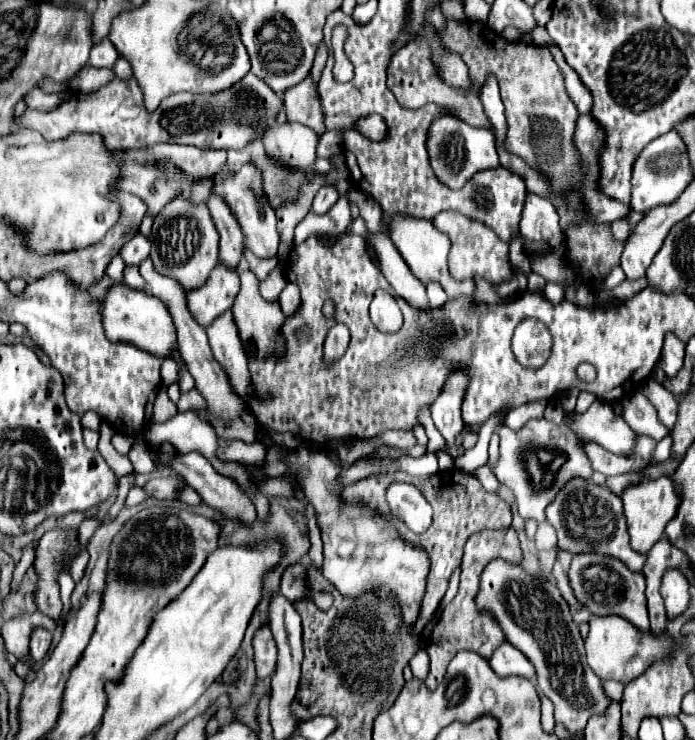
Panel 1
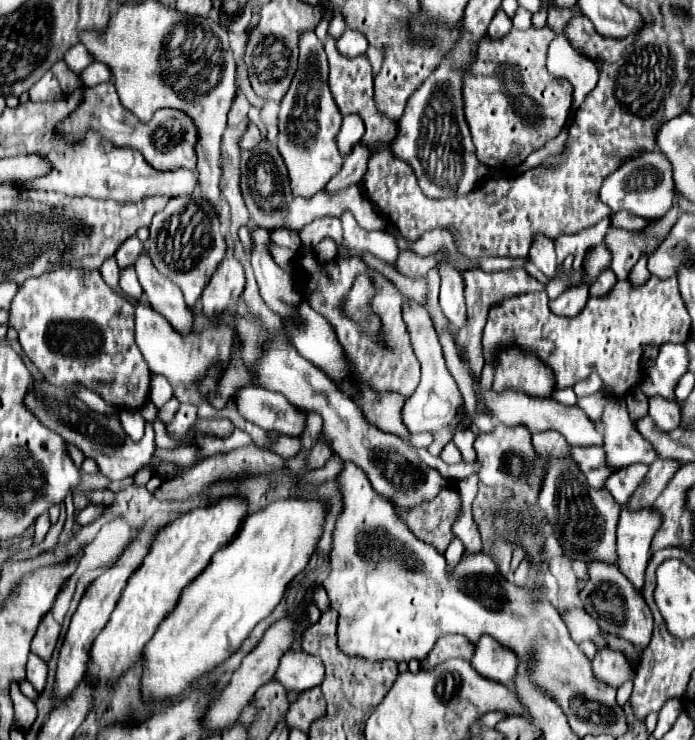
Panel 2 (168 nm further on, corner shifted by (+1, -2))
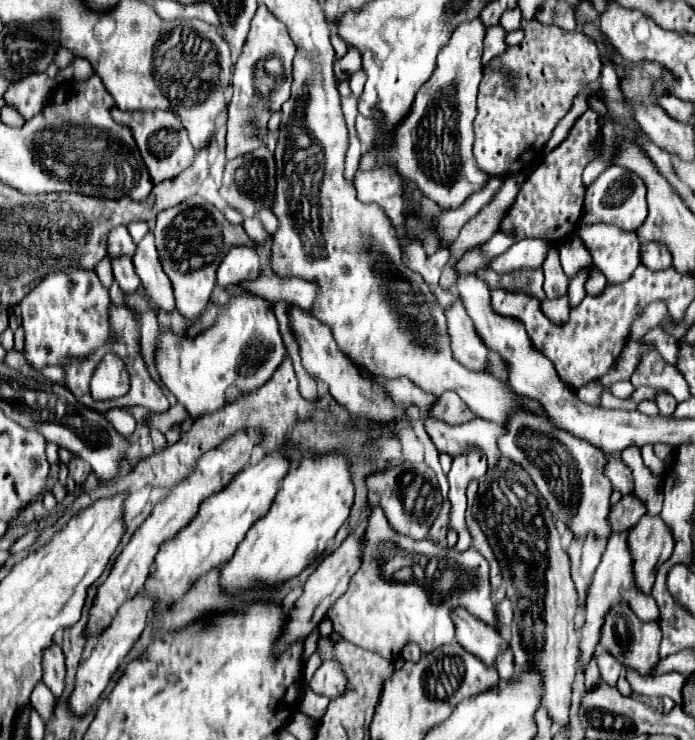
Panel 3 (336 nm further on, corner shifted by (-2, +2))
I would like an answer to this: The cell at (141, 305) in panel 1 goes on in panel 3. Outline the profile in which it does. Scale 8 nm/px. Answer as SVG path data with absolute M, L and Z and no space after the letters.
M231 296L229 302L219 310L217 320L201 330L195 338L187 338L183 334L175 334L169 328L159 328L159 350L157 350L157 372L171 394L185 406L191 420L199 420L207 414L221 410L227 404L227 388L231 384L237 386L239 396L245 396L257 388L261 388L273 372L285 360L285 344L281 340L279 324L273 314L273 304L265 298L251 296Z

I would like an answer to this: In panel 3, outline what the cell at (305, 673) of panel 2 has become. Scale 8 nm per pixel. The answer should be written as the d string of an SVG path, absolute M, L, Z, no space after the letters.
M323 662L323 666L315 672L311 680L311 690L315 694L327 696L327 698L337 698L345 694L347 690L347 678L341 670L339 662Z

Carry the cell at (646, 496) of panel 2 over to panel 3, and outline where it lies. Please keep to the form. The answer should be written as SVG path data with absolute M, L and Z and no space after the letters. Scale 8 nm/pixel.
M629 494L623 496L615 506L611 506L607 520L613 532L625 532L631 530L643 514L645 514L645 504L637 496Z

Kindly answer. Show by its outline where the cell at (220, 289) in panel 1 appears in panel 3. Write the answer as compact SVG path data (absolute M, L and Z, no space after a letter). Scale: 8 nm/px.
M237 246L229 250L217 268L217 286L227 288L241 280L255 280L259 276L259 256L251 246Z

